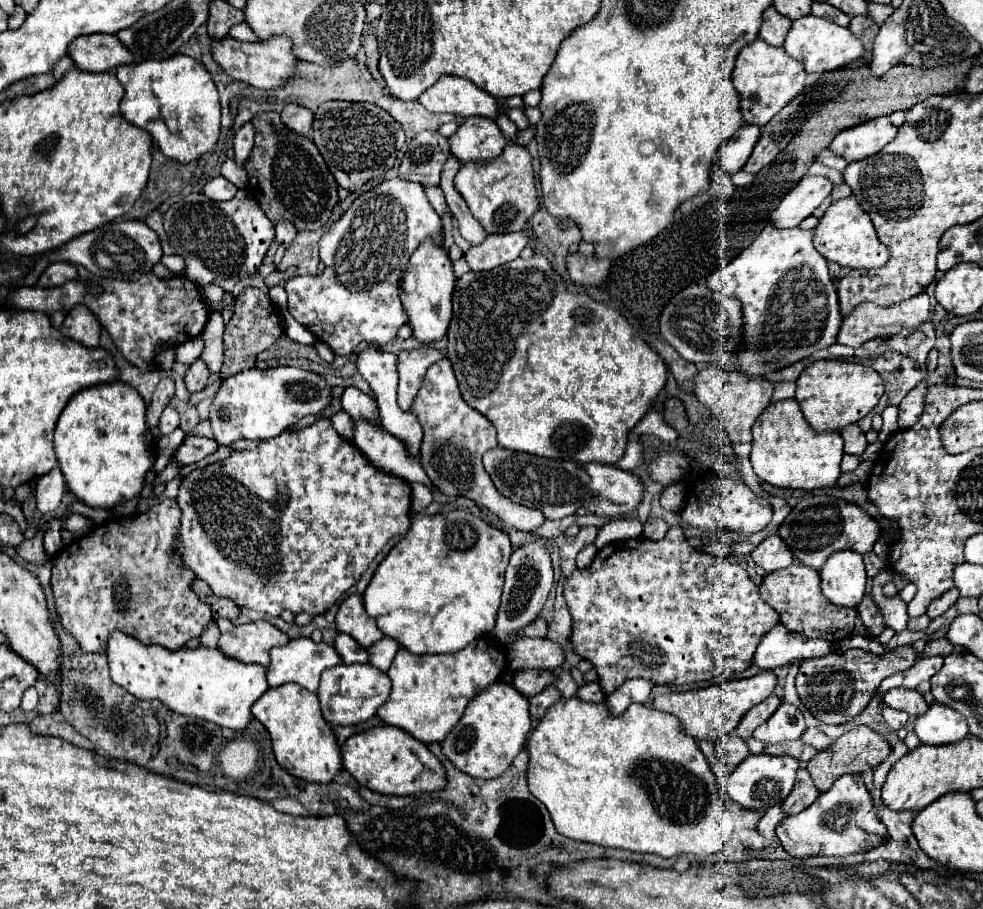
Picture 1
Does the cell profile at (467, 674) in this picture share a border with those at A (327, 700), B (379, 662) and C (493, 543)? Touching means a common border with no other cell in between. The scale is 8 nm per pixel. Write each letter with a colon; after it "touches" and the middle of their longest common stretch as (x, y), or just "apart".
A: touches (389, 695)
B: touches (393, 659)
C: touches (434, 653)

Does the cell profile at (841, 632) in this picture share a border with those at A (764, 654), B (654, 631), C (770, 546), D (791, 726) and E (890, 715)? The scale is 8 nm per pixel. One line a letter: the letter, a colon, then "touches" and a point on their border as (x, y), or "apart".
A: touches (805, 635)
B: touches (768, 604)
C: touches (782, 568)
D: apart
E: apart

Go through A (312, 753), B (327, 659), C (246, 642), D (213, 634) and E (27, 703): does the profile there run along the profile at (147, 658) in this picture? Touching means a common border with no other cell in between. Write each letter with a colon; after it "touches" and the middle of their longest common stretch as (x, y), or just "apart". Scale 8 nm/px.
A: touches (256, 701)
B: touches (265, 677)
C: touches (239, 660)
D: touches (207, 647)
E: apart

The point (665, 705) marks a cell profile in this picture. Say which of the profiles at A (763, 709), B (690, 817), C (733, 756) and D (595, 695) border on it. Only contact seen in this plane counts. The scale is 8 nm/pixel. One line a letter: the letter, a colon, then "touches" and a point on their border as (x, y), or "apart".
A: touches (749, 709)
B: touches (678, 719)
C: touches (724, 735)
D: apart

